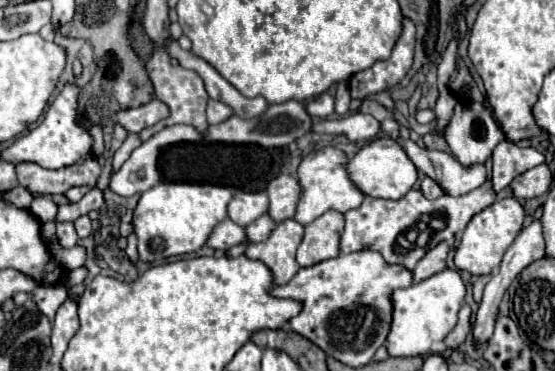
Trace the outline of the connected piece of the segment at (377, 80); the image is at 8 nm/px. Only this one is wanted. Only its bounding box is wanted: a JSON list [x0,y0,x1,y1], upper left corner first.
[349,19,415,99]

